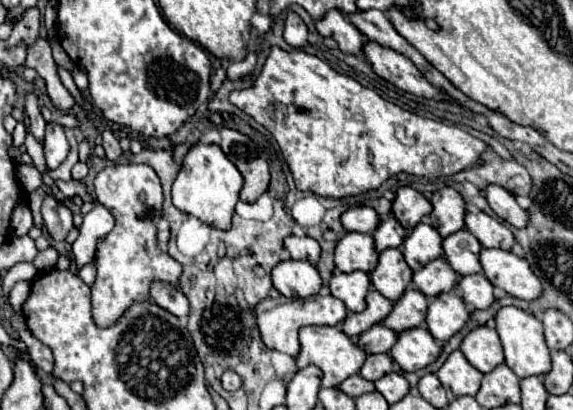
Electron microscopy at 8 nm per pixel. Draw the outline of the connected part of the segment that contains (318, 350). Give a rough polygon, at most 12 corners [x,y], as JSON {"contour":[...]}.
{"contour":[[299,328],[297,368],[315,364],[333,388],[365,352],[341,328]]}

